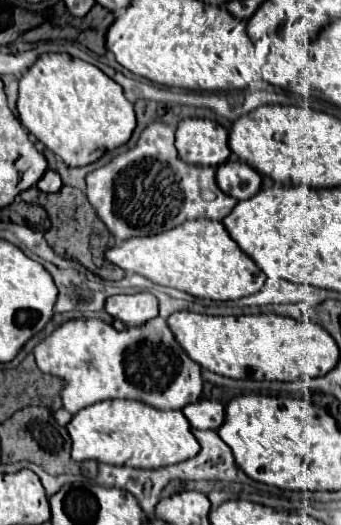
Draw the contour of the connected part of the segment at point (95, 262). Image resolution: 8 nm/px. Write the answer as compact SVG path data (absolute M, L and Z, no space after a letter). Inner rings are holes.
M31 186L29 190L25 190L21 194L21 198L25 202L39 204L47 210L49 220L51 220L51 230L45 232L45 240L61 258L69 258L69 260L75 260L75 262L83 264L85 268L89 268L93 274L101 276L103 280L121 280L125 276L125 272L119 266L113 266L111 262L105 262L103 254L109 248L111 234L105 228L105 224L97 218L97 214L95 214L93 206L89 204L85 192L81 192L77 188L71 188L71 186L63 186L55 194L45 194L45 192L39 192L37 186Z

